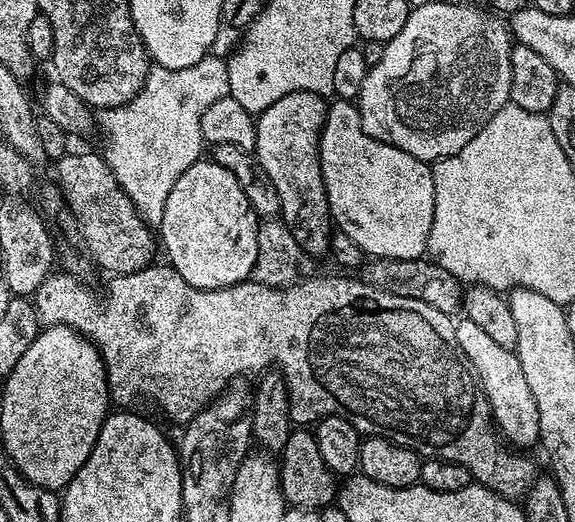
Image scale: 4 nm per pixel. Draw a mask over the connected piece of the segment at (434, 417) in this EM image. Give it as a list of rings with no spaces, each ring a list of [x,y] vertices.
[[[151,263],[145,266],[144,269],[139,269],[133,273],[113,276],[110,280],[112,282],[108,285],[108,290],[104,293],[104,298],[100,301],[99,295],[90,286],[83,285],[78,278],[71,277],[68,273],[56,271],[53,272],[52,276],[45,279],[42,287],[38,287],[38,291],[34,295],[34,304],[41,326],[69,325],[70,328],[80,333],[81,336],[88,338],[96,346],[97,352],[104,359],[104,371],[108,374],[111,400],[115,404],[116,401],[120,404],[117,406],[131,406],[128,404],[131,403],[132,397],[141,393],[146,400],[153,401],[170,420],[187,423],[192,420],[193,415],[200,413],[214,401],[222,390],[227,389],[230,383],[243,378],[240,377],[243,373],[259,375],[272,367],[272,364],[276,364],[277,367],[275,366],[275,368],[286,386],[288,416],[297,426],[311,426],[319,421],[321,417],[341,417],[349,421],[361,435],[385,437],[386,440],[392,441],[395,445],[414,450],[424,459],[440,457],[444,461],[453,461],[462,467],[466,467],[466,471],[470,471],[475,484],[484,485],[490,491],[494,491],[503,497],[523,498],[532,482],[536,480],[538,470],[532,466],[532,461],[528,458],[528,455],[520,451],[513,452],[502,440],[495,424],[490,423],[488,400],[483,387],[480,385],[480,380],[476,378],[476,372],[472,370],[472,365],[462,351],[462,347],[458,347],[458,335],[456,334],[453,318],[447,313],[430,307],[430,303],[422,303],[418,299],[406,299],[402,295],[390,295],[386,291],[376,289],[352,275],[340,276],[344,277],[312,277],[309,281],[300,279],[287,287],[259,285],[256,281],[249,279],[221,289],[199,289],[190,283],[186,283],[186,279],[182,279],[182,275],[178,275],[171,265]]]

